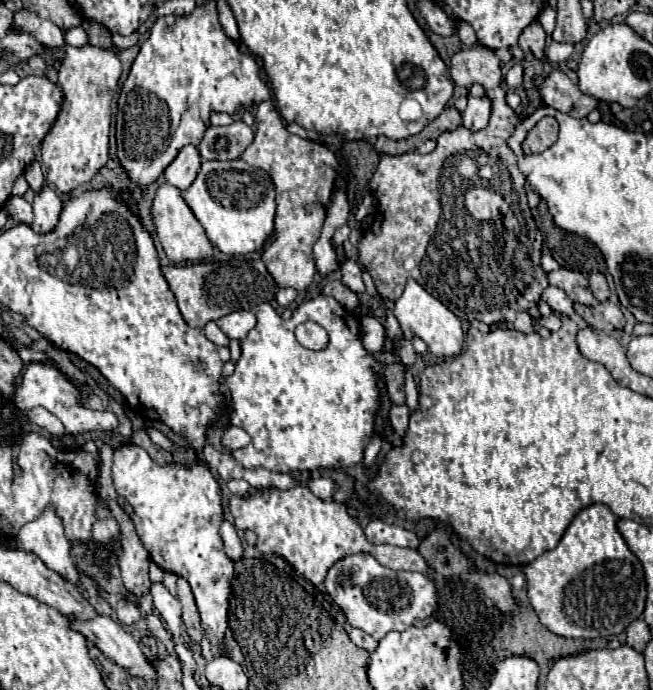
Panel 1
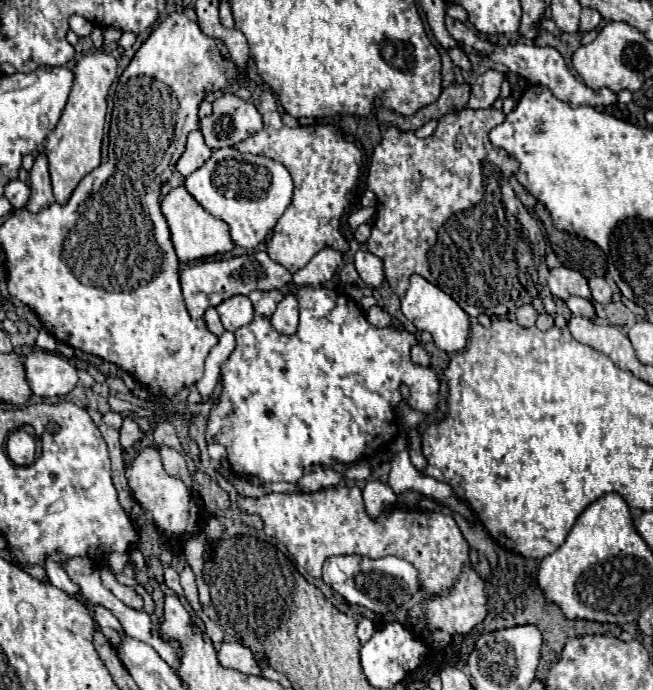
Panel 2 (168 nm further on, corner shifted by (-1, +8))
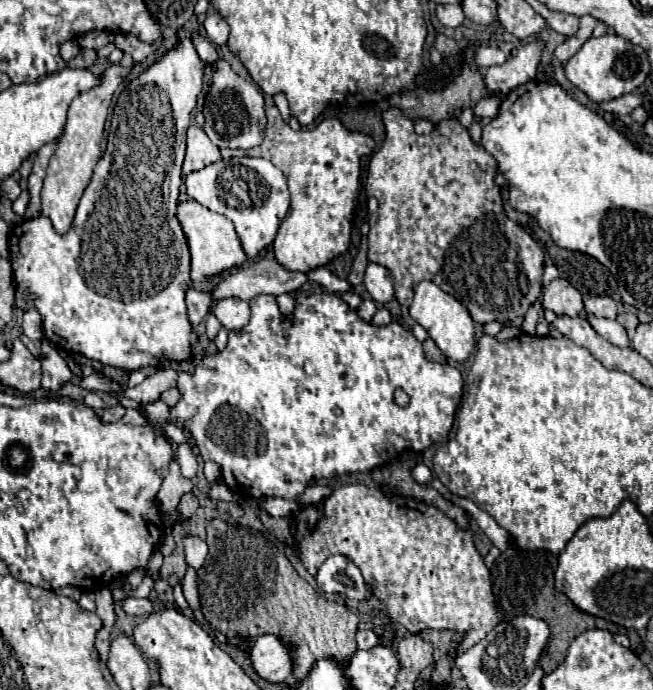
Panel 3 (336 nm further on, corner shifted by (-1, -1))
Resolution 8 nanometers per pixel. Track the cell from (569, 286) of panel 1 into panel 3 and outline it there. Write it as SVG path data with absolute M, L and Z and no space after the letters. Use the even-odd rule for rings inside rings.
M556 279L544 287L542 305L544 309L554 311L556 315L568 315L568 317L576 317L584 309L580 291L572 287L566 279Z

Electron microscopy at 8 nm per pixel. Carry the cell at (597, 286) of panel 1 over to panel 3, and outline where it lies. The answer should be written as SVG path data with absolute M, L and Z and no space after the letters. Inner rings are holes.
M590 297L584 303L586 313L592 313L596 317L604 317L604 319L616 319L618 309L616 309L616 301L612 297Z

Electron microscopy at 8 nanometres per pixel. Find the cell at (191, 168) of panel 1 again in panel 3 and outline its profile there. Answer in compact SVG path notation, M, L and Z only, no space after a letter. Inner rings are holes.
M192 125L188 129L188 147L186 147L186 157L184 157L184 175L198 171L210 163L220 161L220 149L208 139L202 127Z

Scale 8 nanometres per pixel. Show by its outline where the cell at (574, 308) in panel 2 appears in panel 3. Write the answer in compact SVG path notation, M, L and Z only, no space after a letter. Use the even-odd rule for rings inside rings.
M584 313L584 317L590 321L590 325L610 343L618 345L618 347L630 347L630 339L626 335L626 329L618 323L618 321L610 321L610 319L600 319L594 315Z

